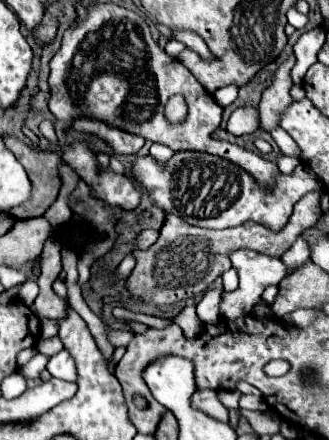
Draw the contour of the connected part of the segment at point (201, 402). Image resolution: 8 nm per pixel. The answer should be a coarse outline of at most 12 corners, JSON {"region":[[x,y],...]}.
{"region":[[200,389],[192,403],[210,417],[228,421],[218,391]]}

